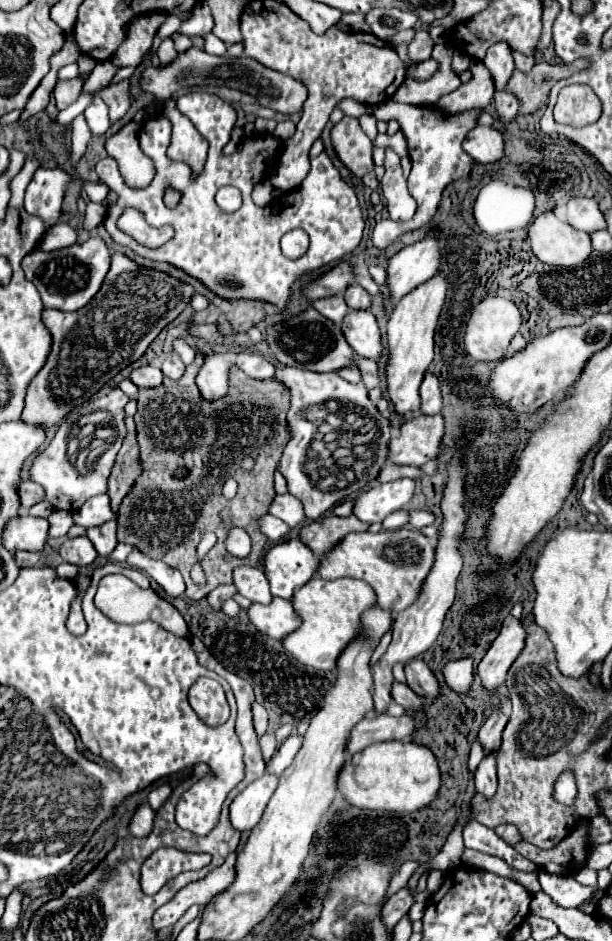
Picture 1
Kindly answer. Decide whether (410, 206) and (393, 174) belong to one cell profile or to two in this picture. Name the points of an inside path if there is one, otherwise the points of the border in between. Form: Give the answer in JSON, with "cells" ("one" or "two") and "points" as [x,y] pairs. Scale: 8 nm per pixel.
{"cells":"one","points":[[401,190]]}

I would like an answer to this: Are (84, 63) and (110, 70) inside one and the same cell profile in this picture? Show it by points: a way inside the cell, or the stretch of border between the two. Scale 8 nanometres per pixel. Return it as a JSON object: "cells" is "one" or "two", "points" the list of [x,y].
{"cells":"two","points":[[82,84],[86,83],[87,77],[91,74],[92,70],[94,70],[97,61]]}

